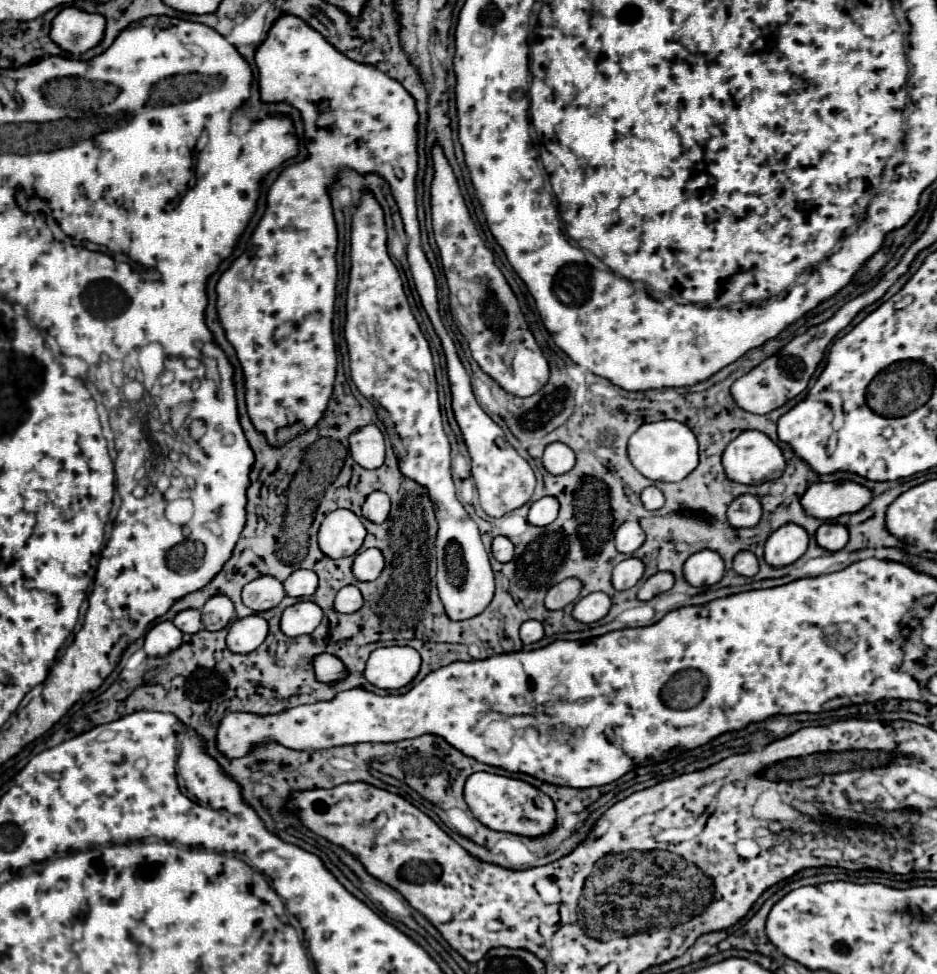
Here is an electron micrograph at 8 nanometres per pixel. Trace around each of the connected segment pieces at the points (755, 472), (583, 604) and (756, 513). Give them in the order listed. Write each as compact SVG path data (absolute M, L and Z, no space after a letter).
M743 431L723 451L727 479L743 485L775 481L785 469L781 449L761 431Z
M591 593L575 603L573 617L579 623L595 623L607 615L609 607L611 607L611 599L605 593Z
M753 495L737 497L727 511L727 523L733 529L749 529L761 521L761 503Z

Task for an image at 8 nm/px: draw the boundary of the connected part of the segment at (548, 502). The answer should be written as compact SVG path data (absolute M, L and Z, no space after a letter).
M543 497L539 501L535 501L529 509L527 521L535 527L547 527L549 523L553 523L557 519L557 511L559 511L559 503L553 497Z

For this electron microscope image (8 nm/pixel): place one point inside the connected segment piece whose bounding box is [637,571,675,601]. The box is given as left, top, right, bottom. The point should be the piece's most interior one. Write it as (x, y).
(662, 582)

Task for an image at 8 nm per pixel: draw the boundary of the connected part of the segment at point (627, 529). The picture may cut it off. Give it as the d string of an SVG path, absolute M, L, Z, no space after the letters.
M625 521L617 531L615 531L615 543L617 551L631 555L635 553L645 541L645 533L637 521Z

